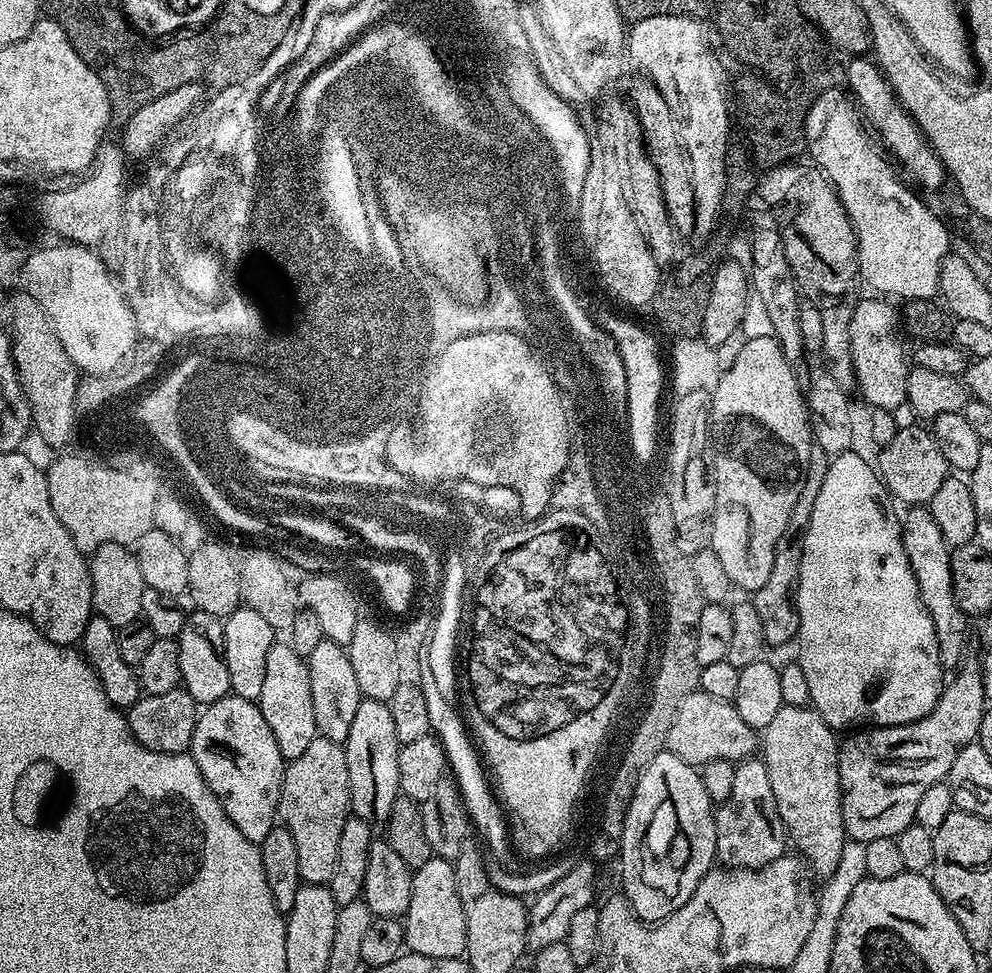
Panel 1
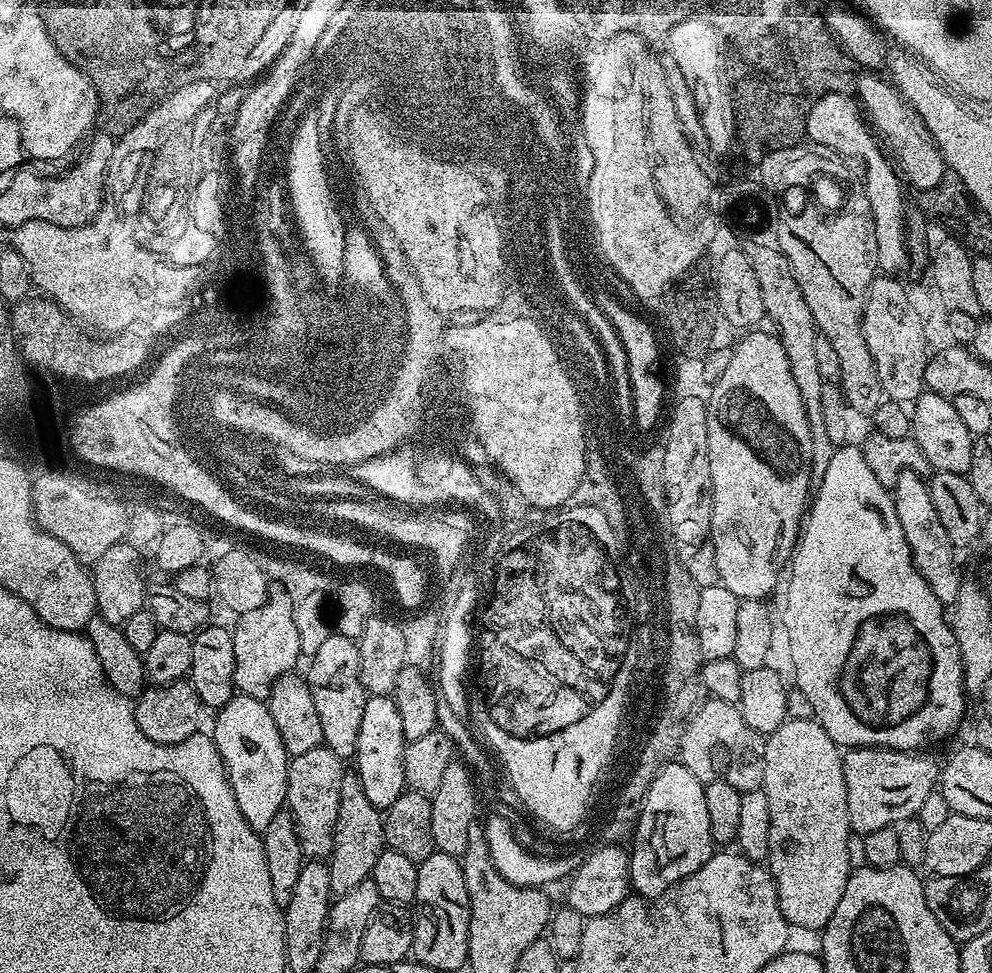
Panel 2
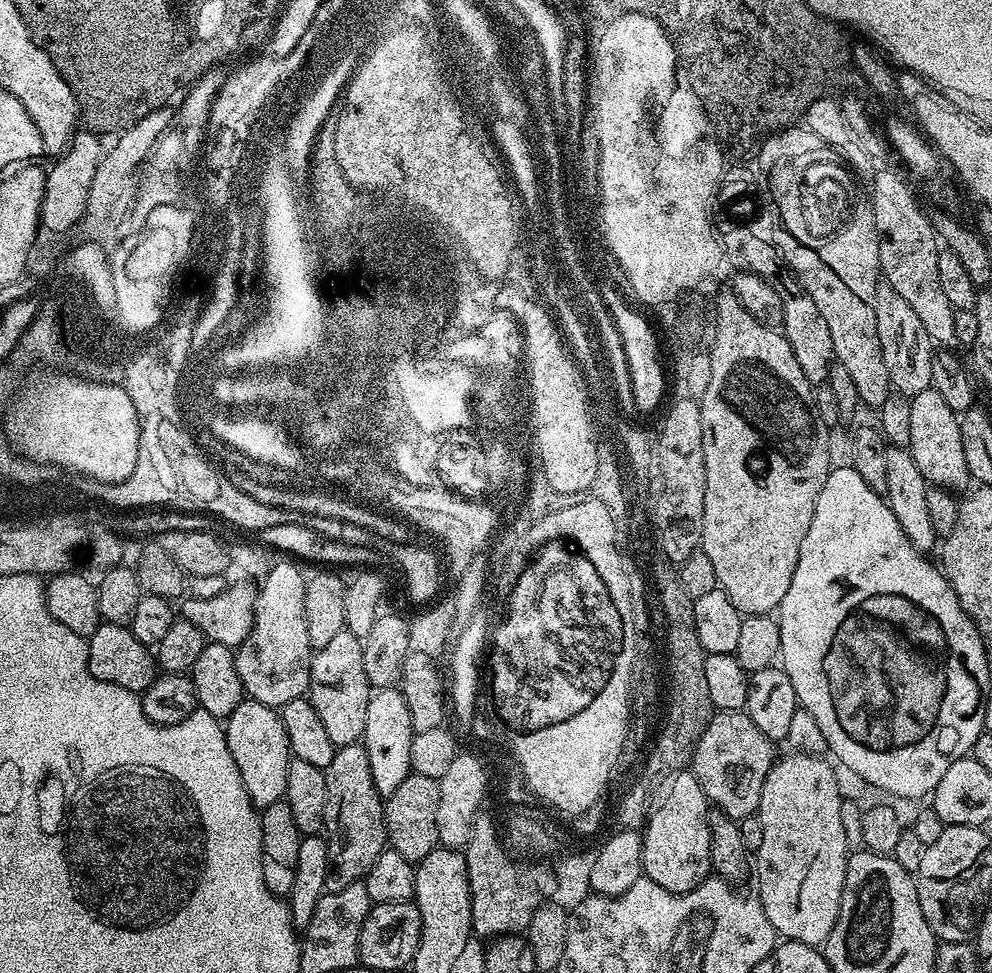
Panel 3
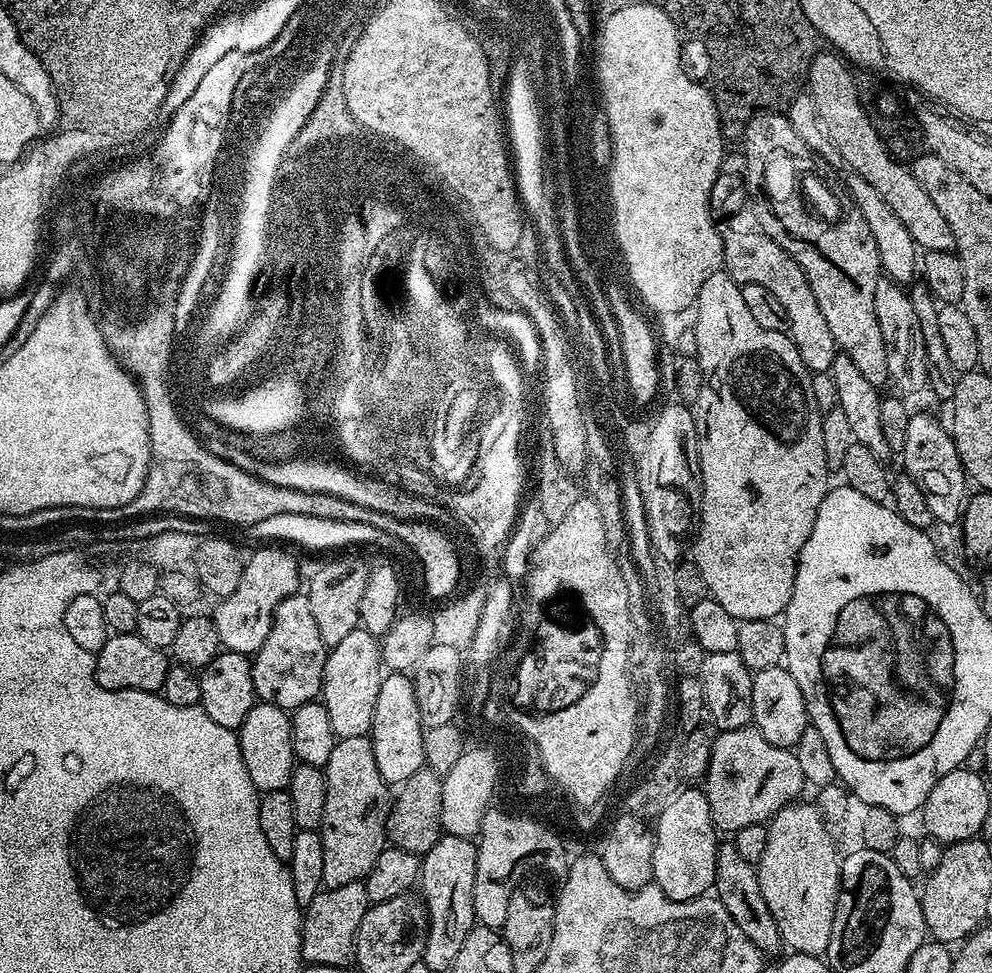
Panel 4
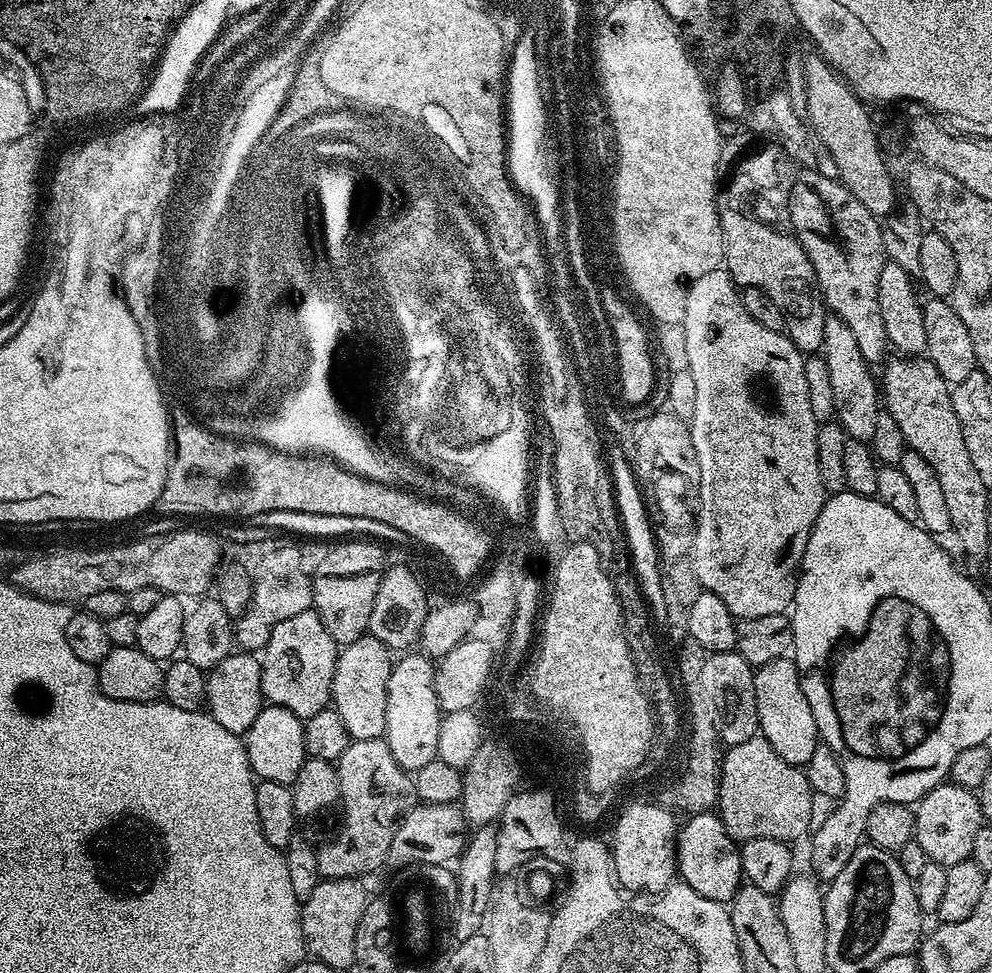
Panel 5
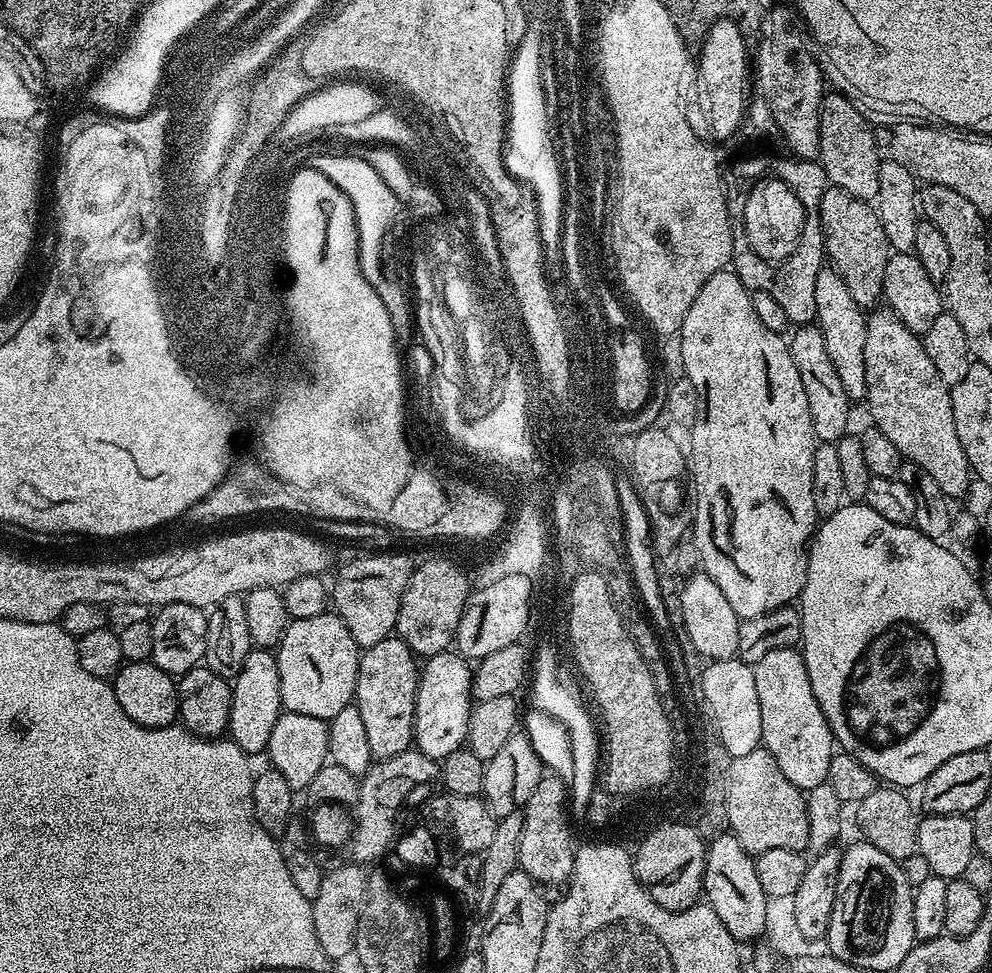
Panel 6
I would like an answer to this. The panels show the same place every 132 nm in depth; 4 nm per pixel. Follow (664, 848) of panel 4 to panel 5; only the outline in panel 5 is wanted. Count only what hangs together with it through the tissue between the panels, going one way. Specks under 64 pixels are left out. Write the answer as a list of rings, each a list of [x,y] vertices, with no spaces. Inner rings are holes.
[[[713,811],[689,815],[678,832],[678,876],[702,898],[727,905],[735,900],[742,887],[740,850],[737,841],[729,836],[719,815]],[[685,822],[685,824],[684,824]]]

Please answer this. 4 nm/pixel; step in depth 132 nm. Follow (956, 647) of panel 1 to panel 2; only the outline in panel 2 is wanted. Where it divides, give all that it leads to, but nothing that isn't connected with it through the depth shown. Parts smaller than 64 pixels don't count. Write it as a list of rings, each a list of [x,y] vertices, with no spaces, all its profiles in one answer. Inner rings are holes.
[[[916,470],[906,471],[890,489],[898,514],[898,526],[902,526],[902,534],[910,546],[912,560],[922,578],[926,578],[926,586],[934,590],[940,604],[952,606],[955,605],[962,583],[962,577],[956,573],[956,556],[952,553],[955,552],[954,545],[946,530],[942,530],[942,522],[938,522],[938,510],[934,510],[934,502],[930,502],[928,480],[919,475],[923,476]]]

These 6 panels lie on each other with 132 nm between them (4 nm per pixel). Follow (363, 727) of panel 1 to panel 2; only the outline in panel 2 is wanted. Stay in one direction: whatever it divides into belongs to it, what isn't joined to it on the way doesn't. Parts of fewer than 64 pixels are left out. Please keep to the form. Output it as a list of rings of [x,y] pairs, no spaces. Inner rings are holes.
[[[369,695],[366,710],[362,710],[362,727],[358,729],[354,774],[362,782],[362,790],[366,790],[366,798],[378,809],[388,809],[406,791],[402,770],[405,743],[395,700],[391,696]]]

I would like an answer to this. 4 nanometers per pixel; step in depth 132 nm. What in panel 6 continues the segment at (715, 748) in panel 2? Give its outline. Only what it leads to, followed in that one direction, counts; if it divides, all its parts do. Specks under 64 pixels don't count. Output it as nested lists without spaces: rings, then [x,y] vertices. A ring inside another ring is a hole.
[[[761,746],[750,750],[750,754],[742,754],[740,762],[740,782],[731,780],[731,815],[735,829],[731,833],[742,842],[749,854],[759,854],[766,850],[794,850],[804,852],[810,838],[810,819],[807,818],[807,802],[805,793],[782,770],[778,770],[778,762],[769,754],[768,749]]]

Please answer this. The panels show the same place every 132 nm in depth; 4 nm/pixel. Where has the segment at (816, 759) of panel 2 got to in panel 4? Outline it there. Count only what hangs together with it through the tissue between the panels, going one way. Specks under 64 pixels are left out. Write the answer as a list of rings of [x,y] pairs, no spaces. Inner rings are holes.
[[[793,802],[768,821],[766,827],[766,850],[756,865],[758,886],[762,886],[762,898],[766,898],[766,906],[770,906],[770,914],[774,914],[774,922],[778,922],[780,939],[788,944],[793,953],[823,957],[828,950],[830,934],[834,926],[836,900],[840,896],[841,853],[836,853],[836,844],[828,833],[829,821],[819,811],[815,803]]]

